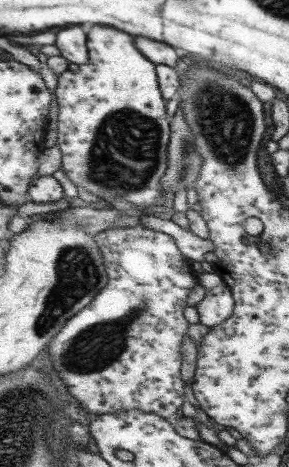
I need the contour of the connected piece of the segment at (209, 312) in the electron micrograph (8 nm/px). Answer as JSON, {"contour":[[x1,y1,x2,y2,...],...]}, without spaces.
{"contour":[[227,283,207,289,205,297,196,305,199,312,199,323,213,328,226,322,234,313,236,297]]}

